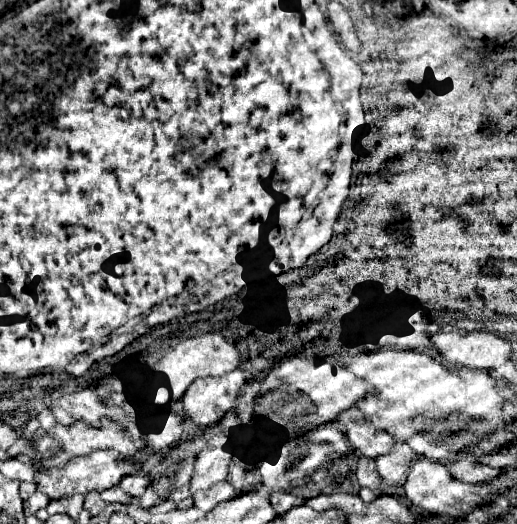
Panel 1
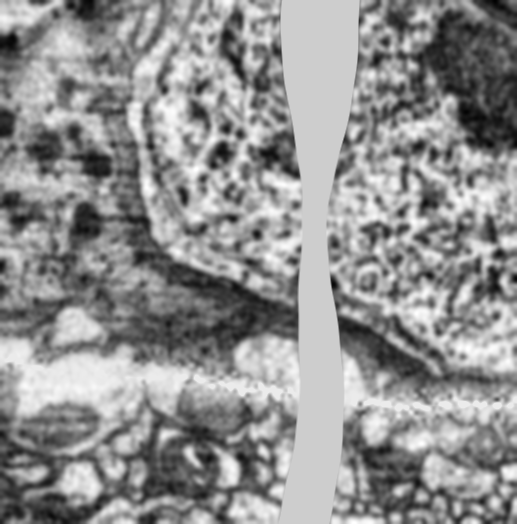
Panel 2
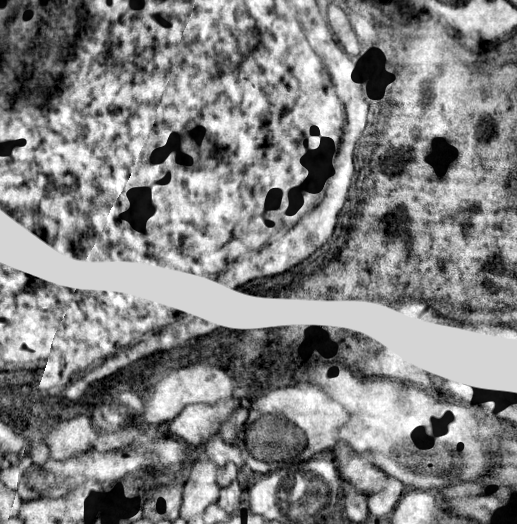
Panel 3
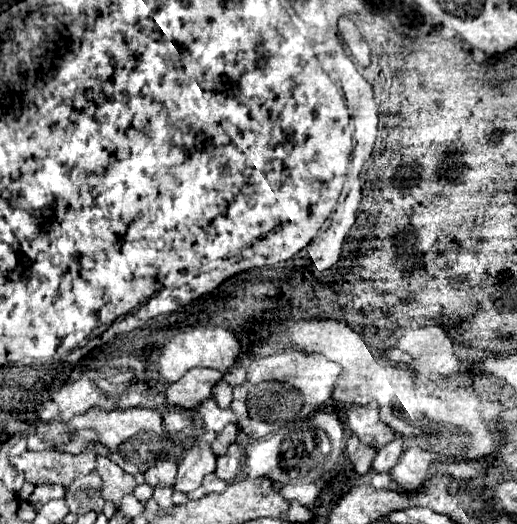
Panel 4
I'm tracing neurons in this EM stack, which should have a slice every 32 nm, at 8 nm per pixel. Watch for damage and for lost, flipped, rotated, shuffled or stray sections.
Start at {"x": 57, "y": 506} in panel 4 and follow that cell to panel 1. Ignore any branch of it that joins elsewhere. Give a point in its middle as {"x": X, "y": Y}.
{"x": 59, "y": 523}

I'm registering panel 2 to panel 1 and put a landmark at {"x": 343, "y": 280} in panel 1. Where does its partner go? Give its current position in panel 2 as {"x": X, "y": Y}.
{"x": 132, "y": 276}

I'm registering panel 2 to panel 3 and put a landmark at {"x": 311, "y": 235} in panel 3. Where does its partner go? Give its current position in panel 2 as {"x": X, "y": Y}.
{"x": 169, "y": 240}

